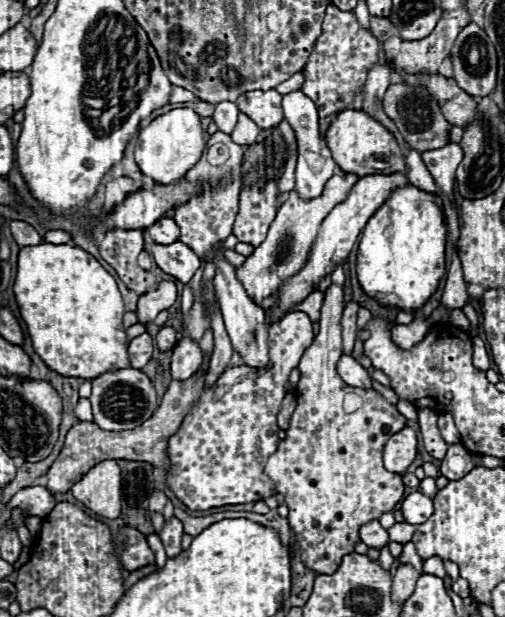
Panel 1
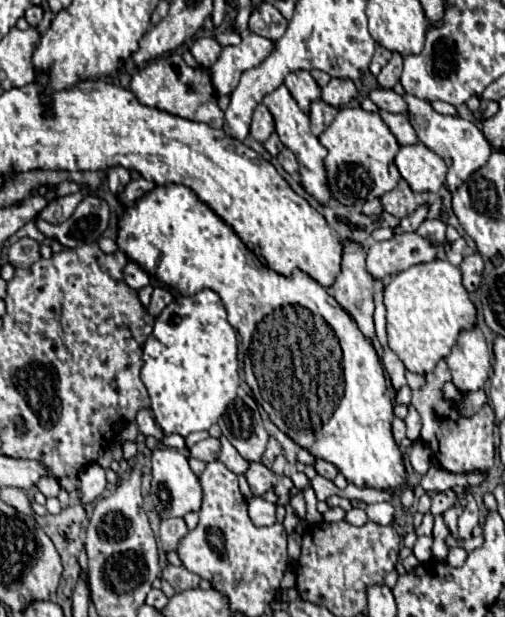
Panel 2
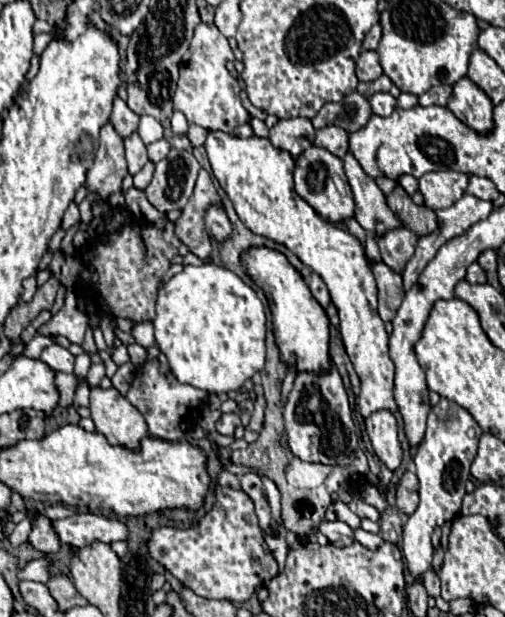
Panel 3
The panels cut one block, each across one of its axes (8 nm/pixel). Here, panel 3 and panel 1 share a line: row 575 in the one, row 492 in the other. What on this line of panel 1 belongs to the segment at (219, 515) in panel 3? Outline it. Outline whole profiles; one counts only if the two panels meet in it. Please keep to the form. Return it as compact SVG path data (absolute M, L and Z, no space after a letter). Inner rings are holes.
M304 312L286 314L270 326L270 362L266 368L226 366L212 386L202 388L198 400L192 404L178 432L168 440L168 458L172 468L166 474L166 486L182 504L186 504L190 510L210 510L216 506L258 502L276 494L274 482L264 474L264 466L280 444L280 428L276 424L276 416L280 412L284 396L288 394L288 376L294 368L298 368L298 362L312 340L312 320Z

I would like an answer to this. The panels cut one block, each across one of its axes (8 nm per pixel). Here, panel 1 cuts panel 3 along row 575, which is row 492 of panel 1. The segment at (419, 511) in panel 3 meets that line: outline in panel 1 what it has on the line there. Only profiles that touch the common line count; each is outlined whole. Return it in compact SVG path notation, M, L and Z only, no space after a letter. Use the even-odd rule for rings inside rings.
M416 490L402 500L402 514L408 524L422 524L432 516L432 498Z

